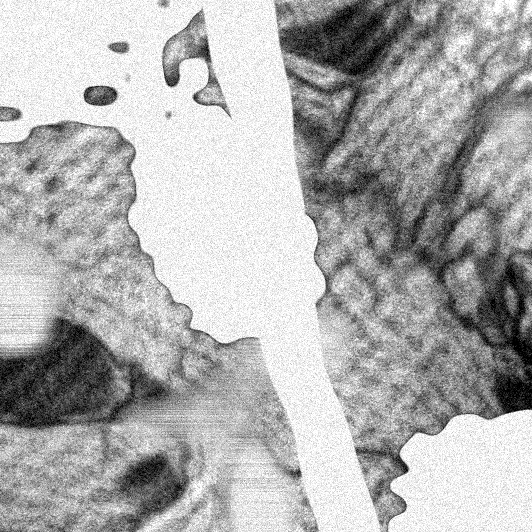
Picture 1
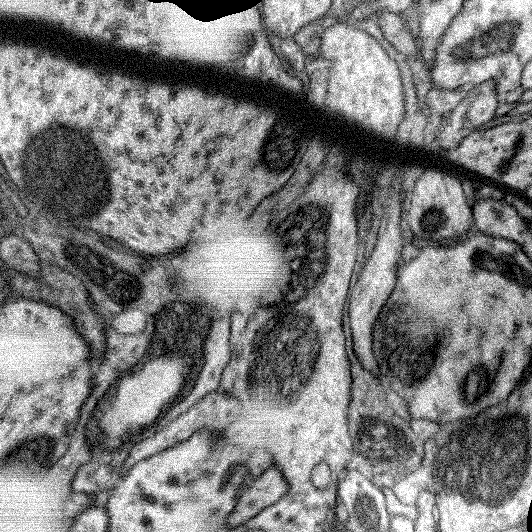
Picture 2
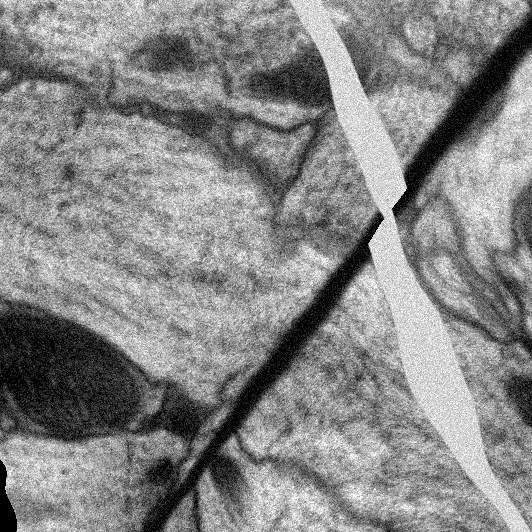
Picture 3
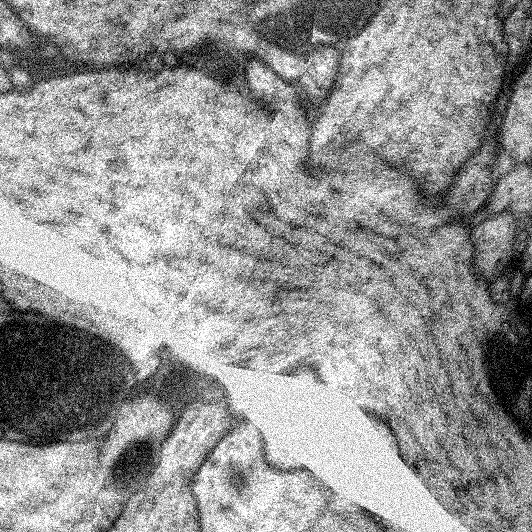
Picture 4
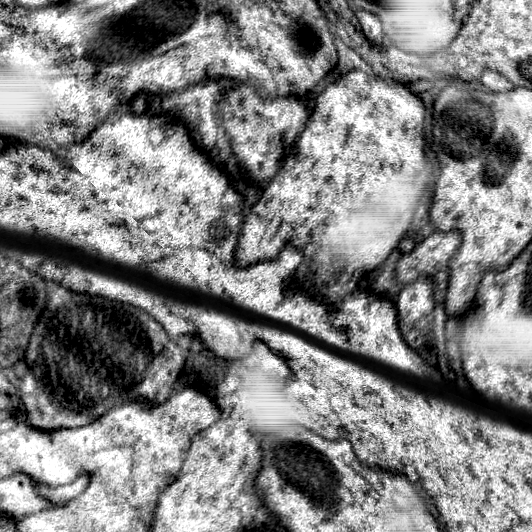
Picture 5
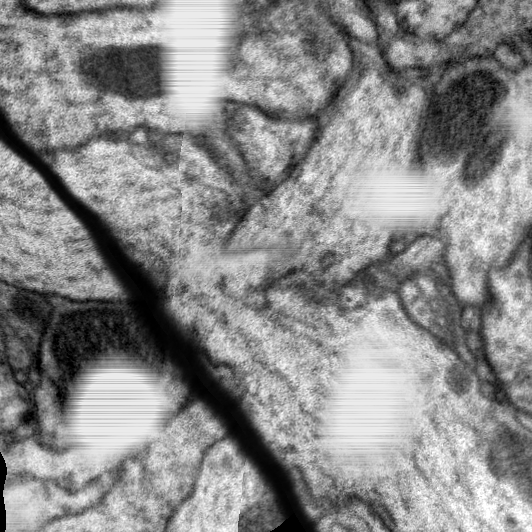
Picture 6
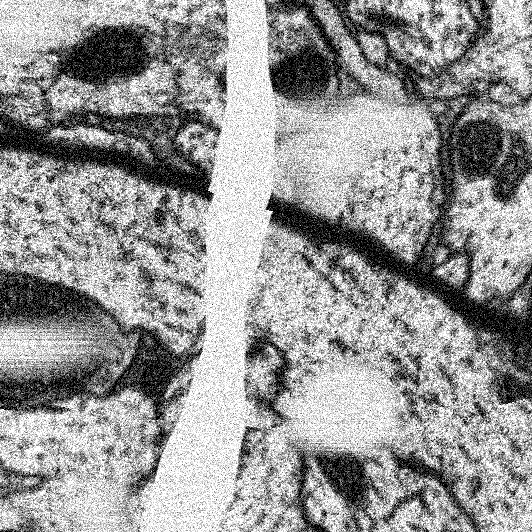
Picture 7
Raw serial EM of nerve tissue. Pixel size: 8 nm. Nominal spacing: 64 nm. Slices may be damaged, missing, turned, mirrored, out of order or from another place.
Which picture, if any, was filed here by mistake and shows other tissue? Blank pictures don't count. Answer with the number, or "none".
2

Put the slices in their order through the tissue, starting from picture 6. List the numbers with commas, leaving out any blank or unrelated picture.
6, 5, 7, 3, 1, 4

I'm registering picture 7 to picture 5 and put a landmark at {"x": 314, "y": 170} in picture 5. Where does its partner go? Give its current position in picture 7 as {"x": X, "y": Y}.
{"x": 332, "y": 207}

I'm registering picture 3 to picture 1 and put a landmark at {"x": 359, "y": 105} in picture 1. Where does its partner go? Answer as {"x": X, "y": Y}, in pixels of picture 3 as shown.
{"x": 319, "y": 138}

